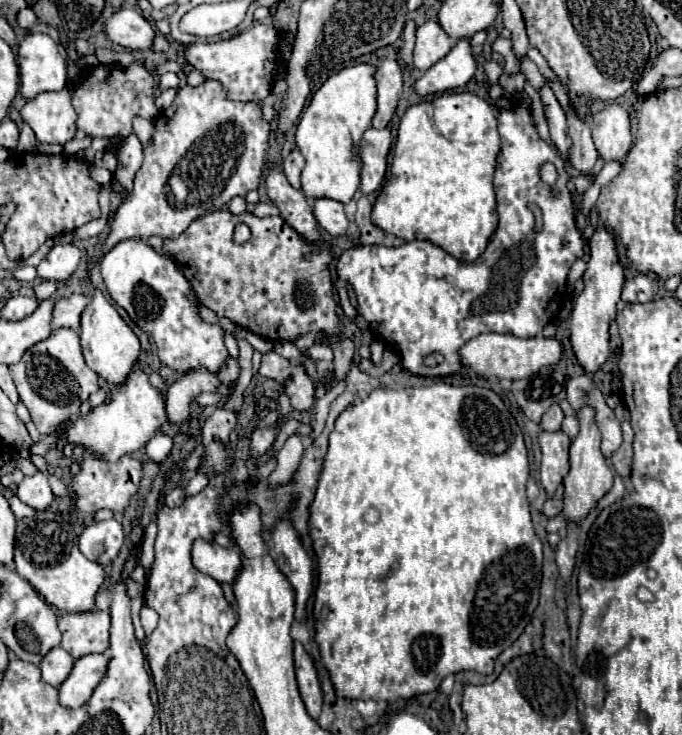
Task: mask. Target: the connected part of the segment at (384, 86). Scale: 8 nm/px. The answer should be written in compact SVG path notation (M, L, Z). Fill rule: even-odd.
M391 59L381 61L375 71L375 81L377 81L377 113L373 117L373 127L383 129L391 123L399 105L399 93L403 89L401 65Z

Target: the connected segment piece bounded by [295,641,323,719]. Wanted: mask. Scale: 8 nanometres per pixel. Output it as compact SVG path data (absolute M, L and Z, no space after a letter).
M295 641L295 673L297 673L301 699L307 707L307 713L313 719L317 719L319 713L321 713L323 695L321 695L321 687L319 687L319 681L317 681L315 665L313 665L311 657L307 655L307 651L303 649L303 645L299 641Z

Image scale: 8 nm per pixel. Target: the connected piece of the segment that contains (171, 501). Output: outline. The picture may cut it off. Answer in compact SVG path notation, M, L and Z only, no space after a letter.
M181 485L175 487L173 491L169 491L167 497L165 497L165 505L167 507L179 507L183 501L185 501L185 489Z

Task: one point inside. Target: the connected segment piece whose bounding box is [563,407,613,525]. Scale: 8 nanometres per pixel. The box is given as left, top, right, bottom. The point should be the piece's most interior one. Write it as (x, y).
(589, 478)

